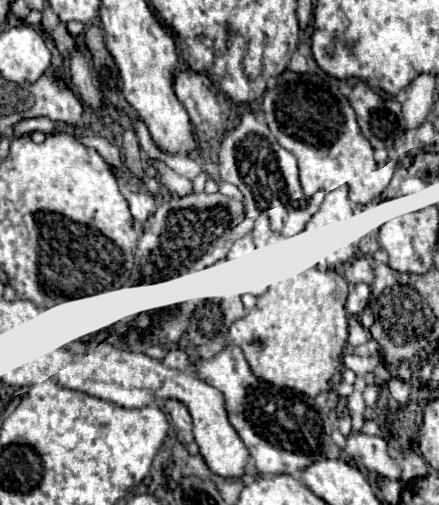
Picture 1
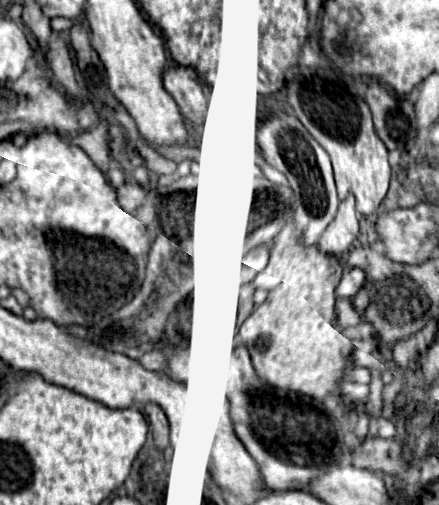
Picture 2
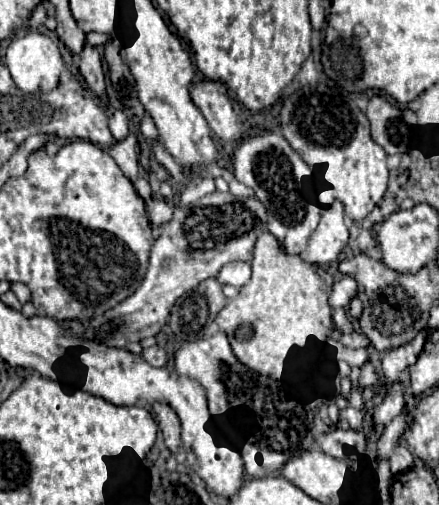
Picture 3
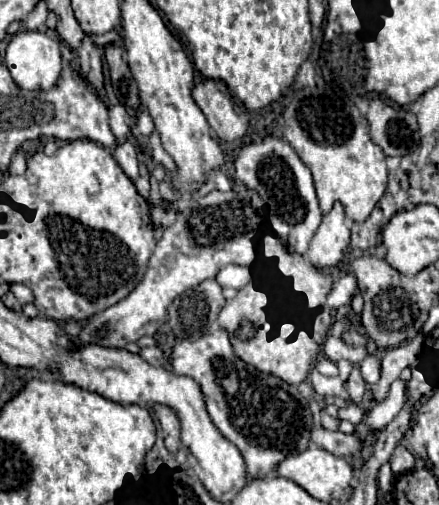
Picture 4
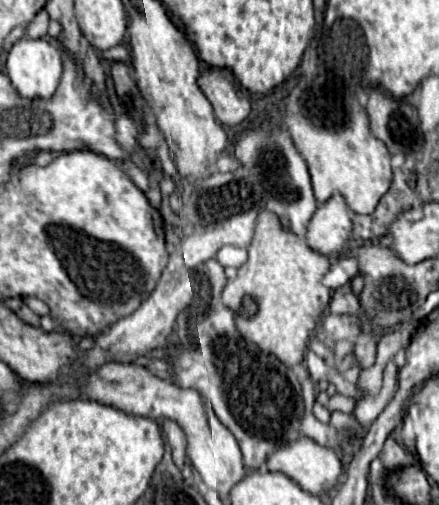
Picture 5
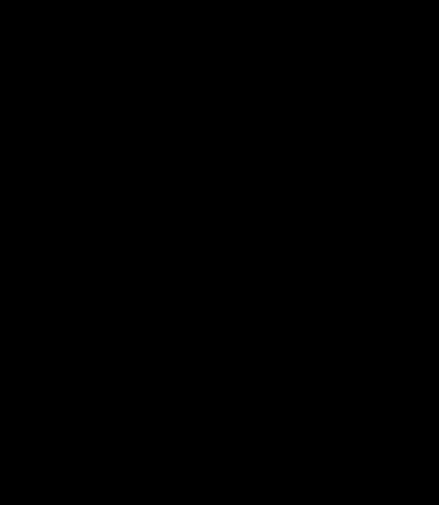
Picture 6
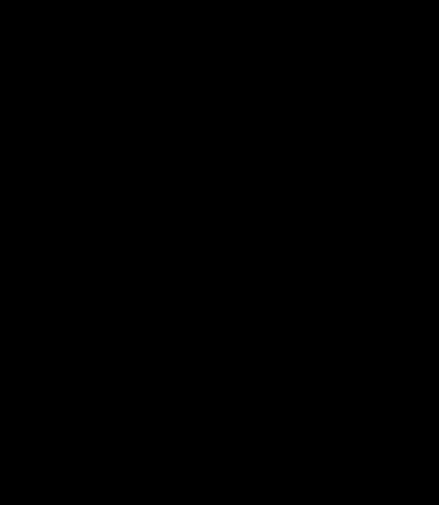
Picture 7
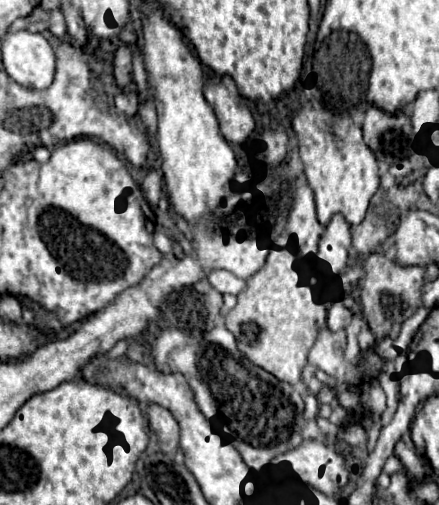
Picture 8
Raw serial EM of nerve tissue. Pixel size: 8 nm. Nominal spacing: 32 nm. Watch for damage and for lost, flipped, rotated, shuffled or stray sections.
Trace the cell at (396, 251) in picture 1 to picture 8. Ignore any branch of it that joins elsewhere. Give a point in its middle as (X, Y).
(421, 239)

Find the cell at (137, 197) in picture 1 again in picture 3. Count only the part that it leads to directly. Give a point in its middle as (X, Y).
(160, 214)

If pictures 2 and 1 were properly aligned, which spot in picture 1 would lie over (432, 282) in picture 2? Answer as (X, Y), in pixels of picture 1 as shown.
(437, 294)

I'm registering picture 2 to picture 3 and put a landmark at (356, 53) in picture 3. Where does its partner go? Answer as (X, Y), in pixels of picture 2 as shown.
(353, 40)

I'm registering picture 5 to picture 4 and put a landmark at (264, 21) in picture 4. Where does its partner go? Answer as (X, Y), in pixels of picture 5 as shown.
(270, 8)

